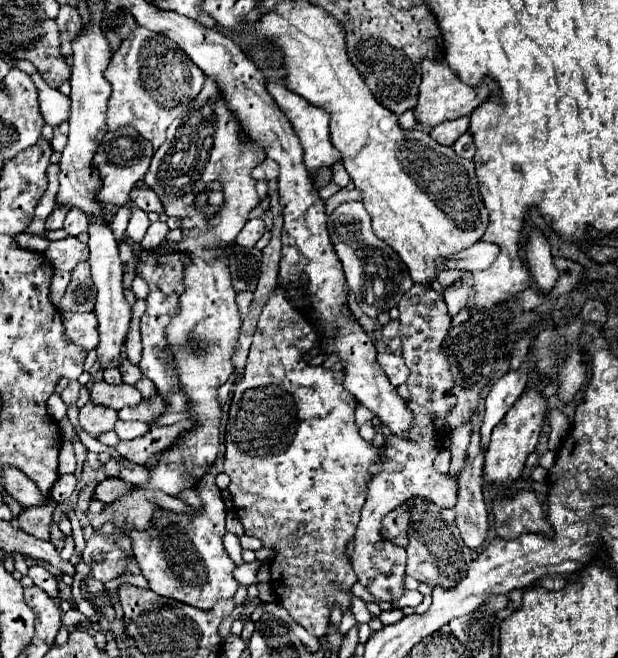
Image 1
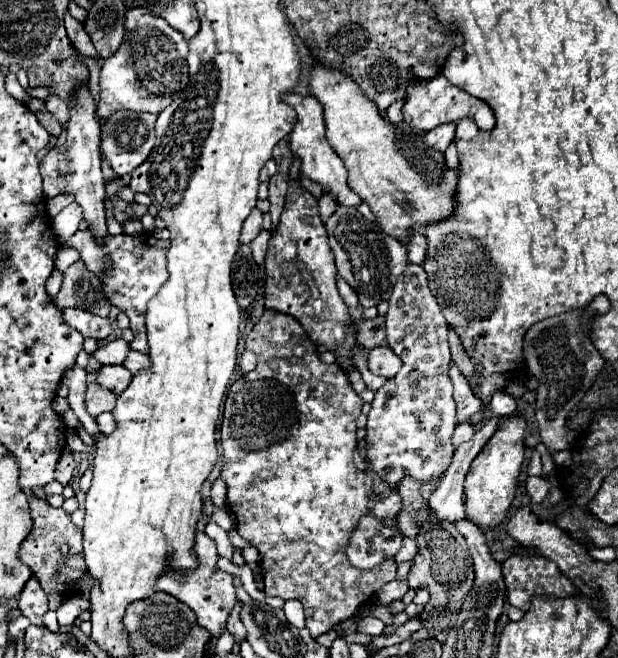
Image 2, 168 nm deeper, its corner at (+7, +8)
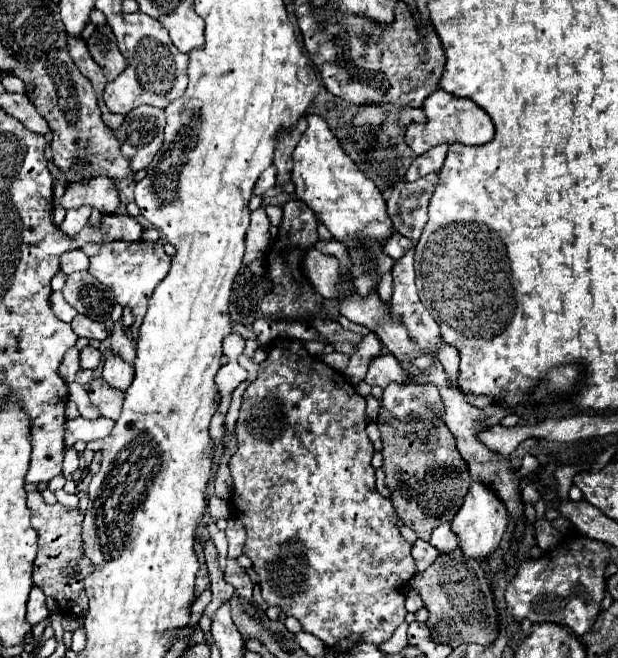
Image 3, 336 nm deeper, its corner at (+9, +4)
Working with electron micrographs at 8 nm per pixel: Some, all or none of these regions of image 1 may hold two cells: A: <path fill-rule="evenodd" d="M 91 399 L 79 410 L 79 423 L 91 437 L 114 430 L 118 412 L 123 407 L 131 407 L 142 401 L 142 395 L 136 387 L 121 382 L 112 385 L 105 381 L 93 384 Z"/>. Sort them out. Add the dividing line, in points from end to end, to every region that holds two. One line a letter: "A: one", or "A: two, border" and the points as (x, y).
A: two, border (90, 402), (109, 406), (116, 411)

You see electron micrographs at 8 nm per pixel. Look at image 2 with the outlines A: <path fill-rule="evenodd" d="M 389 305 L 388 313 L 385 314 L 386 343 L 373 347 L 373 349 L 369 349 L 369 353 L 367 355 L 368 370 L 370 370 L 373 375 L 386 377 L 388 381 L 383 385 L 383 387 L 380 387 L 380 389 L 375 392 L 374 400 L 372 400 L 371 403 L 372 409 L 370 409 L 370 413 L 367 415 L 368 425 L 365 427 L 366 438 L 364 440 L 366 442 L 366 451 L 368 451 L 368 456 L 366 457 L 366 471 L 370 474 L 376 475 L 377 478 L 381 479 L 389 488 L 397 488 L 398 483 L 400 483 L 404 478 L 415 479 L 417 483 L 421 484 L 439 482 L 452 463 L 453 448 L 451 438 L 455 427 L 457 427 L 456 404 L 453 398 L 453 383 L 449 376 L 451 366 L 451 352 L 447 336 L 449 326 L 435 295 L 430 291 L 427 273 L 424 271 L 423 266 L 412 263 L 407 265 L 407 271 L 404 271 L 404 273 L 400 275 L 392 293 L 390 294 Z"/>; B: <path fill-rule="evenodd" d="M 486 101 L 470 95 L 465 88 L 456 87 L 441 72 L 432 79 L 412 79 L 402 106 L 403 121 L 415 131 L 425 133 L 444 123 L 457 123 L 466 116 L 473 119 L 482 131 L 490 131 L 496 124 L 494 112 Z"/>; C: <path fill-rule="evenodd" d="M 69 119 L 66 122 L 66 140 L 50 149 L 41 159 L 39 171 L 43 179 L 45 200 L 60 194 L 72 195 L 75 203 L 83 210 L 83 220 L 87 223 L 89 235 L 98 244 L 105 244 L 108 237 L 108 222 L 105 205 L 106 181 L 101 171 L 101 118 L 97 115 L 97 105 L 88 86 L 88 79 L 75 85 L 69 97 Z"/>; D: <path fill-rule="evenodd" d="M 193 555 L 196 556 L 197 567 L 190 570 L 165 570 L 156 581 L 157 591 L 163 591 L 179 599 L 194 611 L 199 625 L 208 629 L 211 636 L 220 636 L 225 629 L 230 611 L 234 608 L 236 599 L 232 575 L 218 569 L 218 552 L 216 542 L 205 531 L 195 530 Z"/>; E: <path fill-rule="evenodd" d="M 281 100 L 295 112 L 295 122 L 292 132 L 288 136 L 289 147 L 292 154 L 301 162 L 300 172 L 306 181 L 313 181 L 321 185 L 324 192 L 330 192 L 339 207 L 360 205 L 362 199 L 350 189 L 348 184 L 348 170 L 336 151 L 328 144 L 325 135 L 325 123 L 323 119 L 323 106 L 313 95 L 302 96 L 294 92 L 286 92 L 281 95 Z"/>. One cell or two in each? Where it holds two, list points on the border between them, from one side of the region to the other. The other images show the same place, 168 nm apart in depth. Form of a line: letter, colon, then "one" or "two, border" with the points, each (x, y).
A: two, border (385, 343), (402, 364), (388, 379)
B: one
C: one
D: one
E: one

